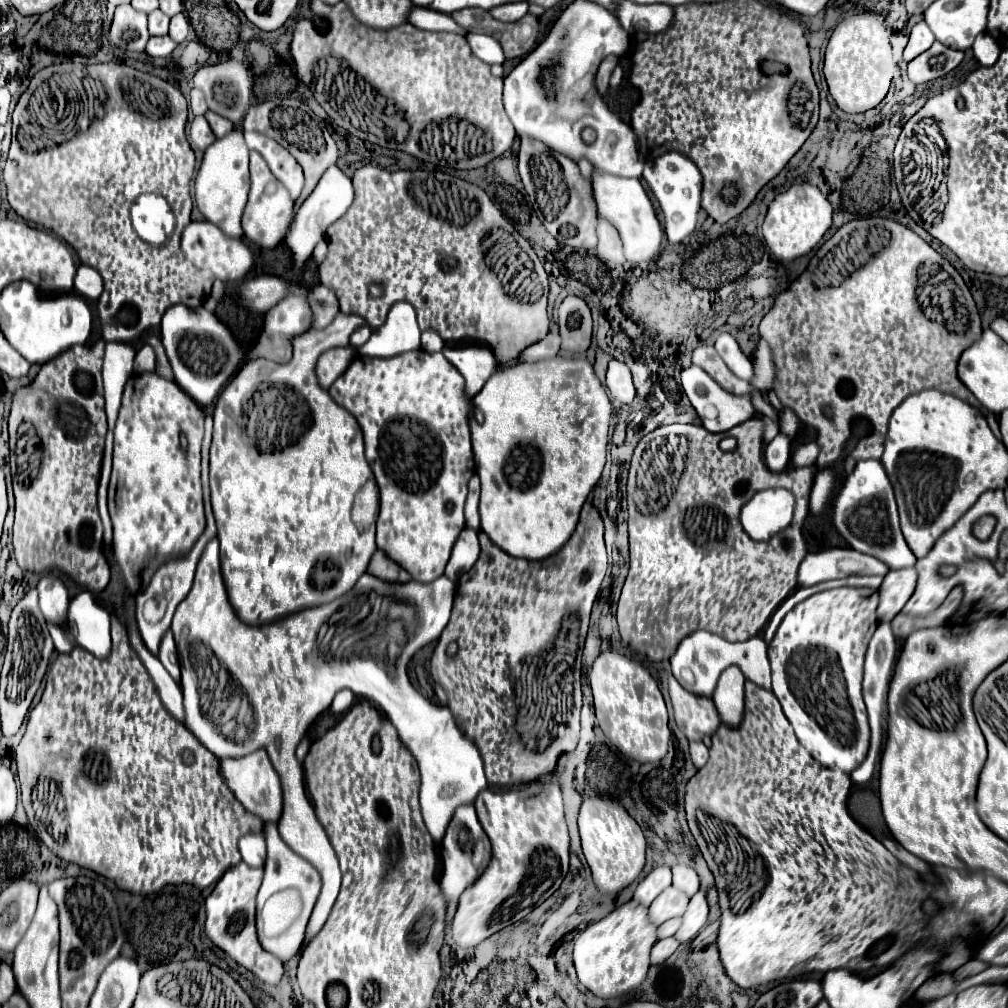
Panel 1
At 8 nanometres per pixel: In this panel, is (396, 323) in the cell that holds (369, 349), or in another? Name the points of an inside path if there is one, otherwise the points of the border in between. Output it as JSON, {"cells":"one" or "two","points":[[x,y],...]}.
{"cells":"one","points":[[385,340]]}

